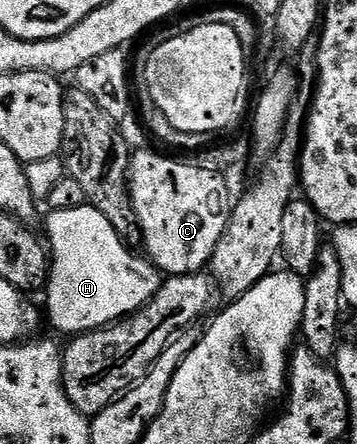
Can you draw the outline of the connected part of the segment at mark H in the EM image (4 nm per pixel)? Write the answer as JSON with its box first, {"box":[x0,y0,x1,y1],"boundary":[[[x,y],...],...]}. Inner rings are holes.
{"box":[44,204,164,336],"boundary":[[[87,204],[71,208],[69,212],[50,210],[47,215],[45,241],[52,255],[52,265],[44,290],[44,294],[50,297],[46,302],[46,310],[44,306],[44,314],[50,317],[51,324],[60,333],[77,336],[87,334],[89,330],[100,330],[103,326],[122,321],[152,300],[164,281],[163,275],[145,257],[137,258],[134,255],[137,253],[122,241],[116,228],[112,228],[112,224],[108,224],[108,220],[104,220],[96,208]]]}

